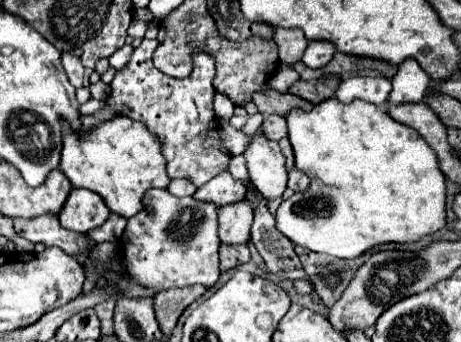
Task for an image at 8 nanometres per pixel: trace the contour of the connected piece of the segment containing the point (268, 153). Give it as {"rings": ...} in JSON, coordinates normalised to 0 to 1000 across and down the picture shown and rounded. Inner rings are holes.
{"rings":[[[538,336],[538,360],[529,371],[529,389],[538,389],[542,424],[529,447],[529,465],[538,477],[547,541],[564,558],[564,570],[577,588],[594,588],[599,576],[612,576],[620,558],[625,500],[616,488],[616,453],[603,430],[603,418],[586,418],[564,395],[564,360],[573,336]]]}

